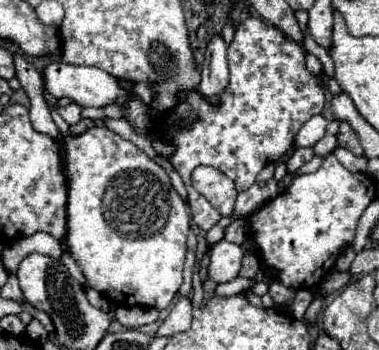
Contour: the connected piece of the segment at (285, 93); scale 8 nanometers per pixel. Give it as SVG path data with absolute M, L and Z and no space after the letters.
M249 17L241 25L235 27L235 37L229 45L229 71L231 71L231 81L225 87L225 91L221 93L217 105L211 105L199 89L193 89L185 97L181 97L171 111L163 113L161 117L153 117L153 109L147 103L143 103L139 97L133 97L131 91L125 89L119 79L115 79L113 75L109 75L107 71L103 71L99 67L81 67L81 65L53 61L45 69L45 87L53 97L57 97L57 99L67 97L67 99L79 103L81 107L107 107L111 103L117 103L123 111L123 117L133 125L133 129L139 135L149 137L151 133L157 133L165 143L173 145L175 151L171 155L171 163L183 177L183 183L187 189L187 203L189 203L193 221L201 229L207 231L219 223L221 215L217 213L215 207L211 207L211 203L201 193L197 193L193 189L191 171L197 165L211 165L211 167L223 171L227 177L231 177L237 185L237 191L245 191L255 183L257 173L265 165L277 161L291 149L301 125L309 117L321 113L323 105L325 105L325 91L317 85L317 79L311 77L311 73L307 73L307 69L305 69L305 49L301 45L297 45L295 41L285 39L279 29L275 29L271 23L265 23L263 19Z

